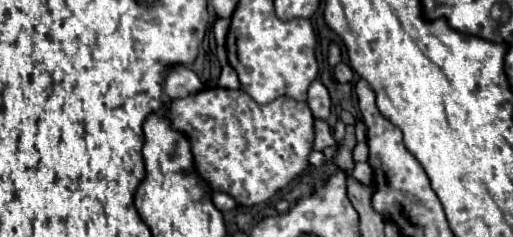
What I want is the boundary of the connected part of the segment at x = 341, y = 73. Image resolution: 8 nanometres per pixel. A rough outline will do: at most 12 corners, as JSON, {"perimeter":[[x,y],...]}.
{"perimeter":[[346,63],[334,67],[334,77],[340,83],[352,81],[352,69]]}

